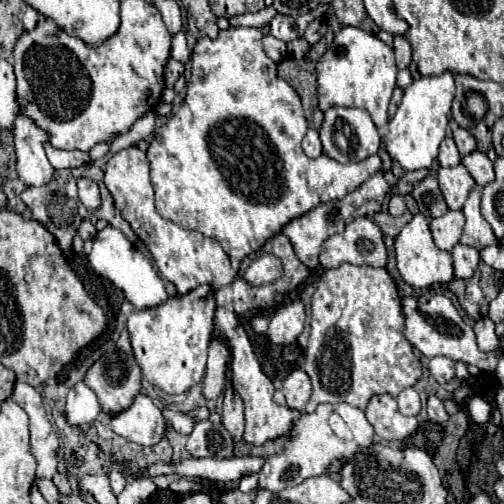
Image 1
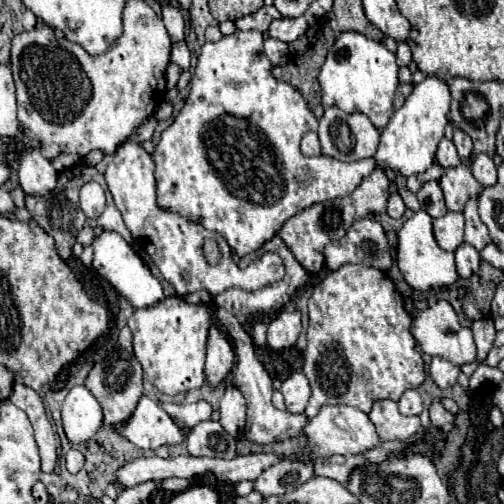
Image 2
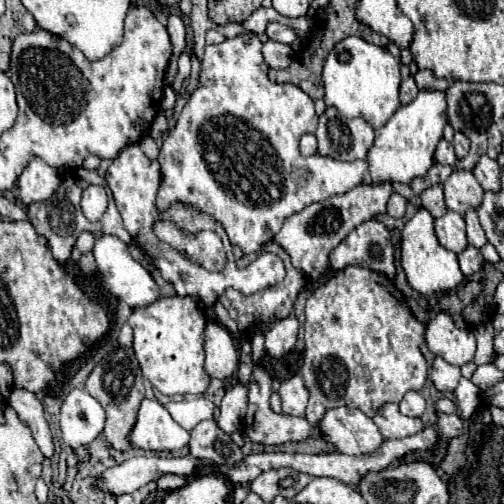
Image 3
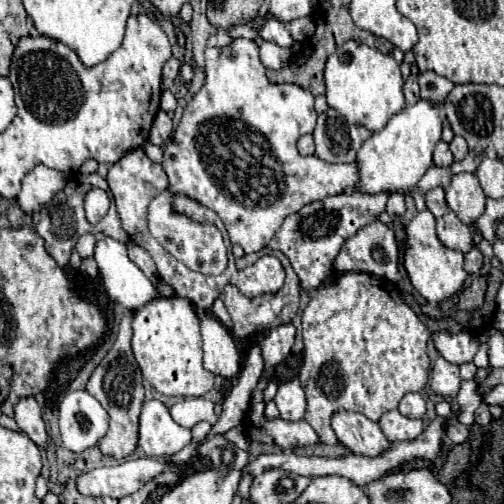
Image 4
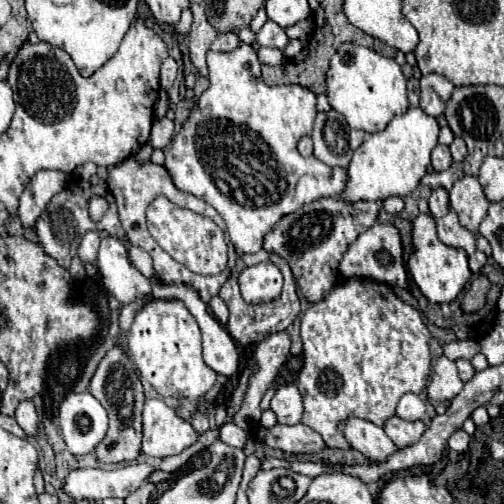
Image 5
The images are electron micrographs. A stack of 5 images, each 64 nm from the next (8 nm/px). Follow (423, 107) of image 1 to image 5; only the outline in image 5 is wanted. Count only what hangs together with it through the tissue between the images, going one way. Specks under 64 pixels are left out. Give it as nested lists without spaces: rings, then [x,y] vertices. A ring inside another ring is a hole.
[[[418,106],[408,108],[400,116],[394,116],[386,130],[366,134],[364,144],[354,152],[348,164],[348,184],[340,198],[348,202],[386,200],[388,196],[404,198],[414,192],[430,166],[430,152],[438,144],[438,132],[438,120]]]

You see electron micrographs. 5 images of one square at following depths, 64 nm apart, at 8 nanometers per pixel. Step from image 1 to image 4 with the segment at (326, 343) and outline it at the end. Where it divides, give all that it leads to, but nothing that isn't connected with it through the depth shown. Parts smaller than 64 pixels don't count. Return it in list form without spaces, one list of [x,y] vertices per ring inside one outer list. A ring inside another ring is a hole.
[[[344,272],[330,286],[326,284],[312,292],[304,308],[304,366],[300,368],[300,384],[308,400],[304,420],[316,430],[324,444],[338,444],[330,428],[330,416],[334,412],[354,410],[370,420],[378,420],[384,412],[396,408],[406,392],[420,392],[426,386],[430,370],[426,344],[430,330],[418,320],[410,306],[396,302],[392,292],[396,292],[396,286],[382,278],[366,272]]]

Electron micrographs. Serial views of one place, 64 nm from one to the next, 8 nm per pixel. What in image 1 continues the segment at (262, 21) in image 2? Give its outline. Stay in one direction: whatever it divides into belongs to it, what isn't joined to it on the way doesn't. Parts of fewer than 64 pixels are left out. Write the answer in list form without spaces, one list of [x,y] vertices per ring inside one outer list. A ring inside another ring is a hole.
[[[272,6],[256,12],[256,14],[240,14],[240,16],[232,16],[228,22],[230,26],[254,26],[260,28],[264,24],[268,24],[272,20],[272,16],[276,14],[276,10]]]

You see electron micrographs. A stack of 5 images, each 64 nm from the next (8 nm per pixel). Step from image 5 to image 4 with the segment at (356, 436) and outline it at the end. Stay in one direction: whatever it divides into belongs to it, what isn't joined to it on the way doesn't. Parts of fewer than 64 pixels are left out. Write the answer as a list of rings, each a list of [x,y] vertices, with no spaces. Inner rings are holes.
[[[340,410],[332,414],[332,430],[338,438],[338,442],[348,448],[352,454],[362,454],[362,456],[378,456],[388,448],[388,440],[378,428],[376,422],[368,420],[360,412],[350,412],[350,410]]]

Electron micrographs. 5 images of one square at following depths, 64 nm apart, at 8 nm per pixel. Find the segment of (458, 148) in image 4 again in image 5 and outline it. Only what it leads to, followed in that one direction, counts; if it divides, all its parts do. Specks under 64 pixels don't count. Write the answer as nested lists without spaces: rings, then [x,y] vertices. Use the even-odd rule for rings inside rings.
[[[454,138],[454,142],[450,144],[450,152],[454,162],[462,162],[466,158],[466,144],[462,138]]]

